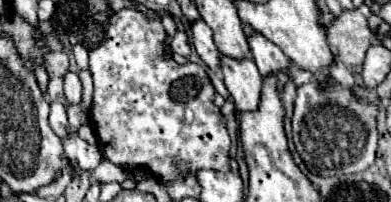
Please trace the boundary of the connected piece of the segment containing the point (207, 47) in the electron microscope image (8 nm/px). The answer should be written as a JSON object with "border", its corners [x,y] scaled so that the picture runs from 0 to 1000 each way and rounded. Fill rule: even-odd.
{"border":[[[499,99],[488,109],[488,158],[494,158],[494,218],[504,267],[514,277],[514,297],[540,337],[555,347],[560,337],[560,248],[545,218],[540,188],[540,139],[519,109],[519,99]]]}

